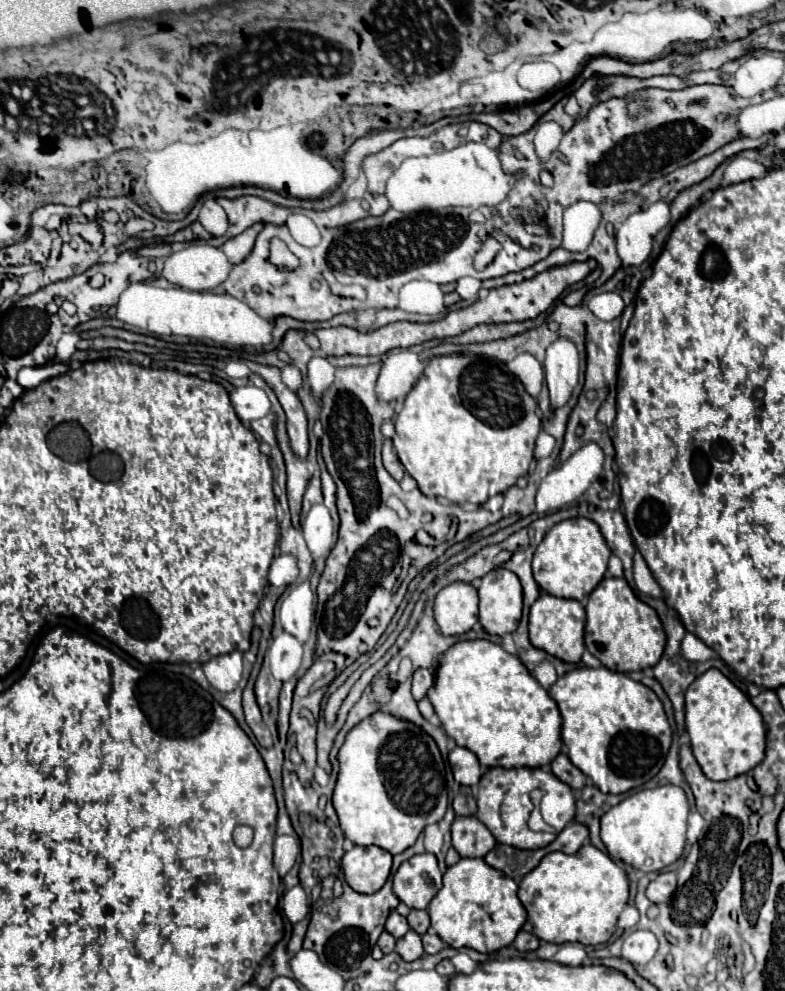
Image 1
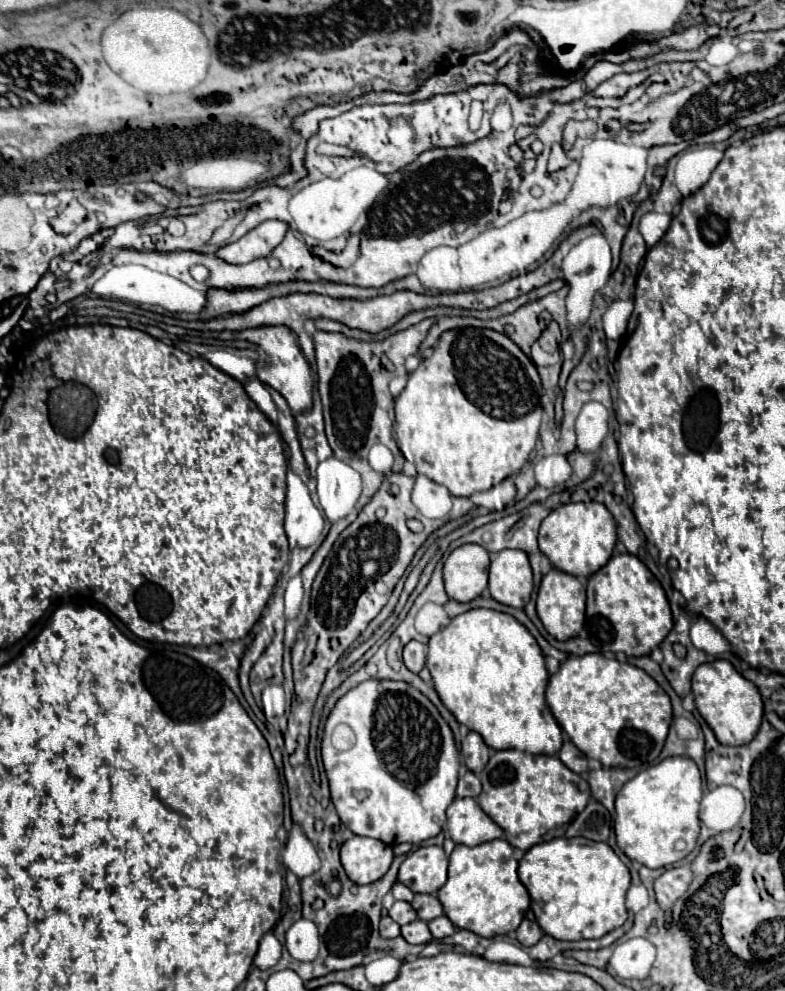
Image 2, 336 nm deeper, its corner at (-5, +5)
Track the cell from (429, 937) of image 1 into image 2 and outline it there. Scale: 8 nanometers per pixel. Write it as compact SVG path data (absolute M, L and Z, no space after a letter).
M445 915L429 921L429 929L431 929L431 935L433 935L435 939L443 939L443 937L449 937L449 935L455 933L455 925L453 925L453 923L449 921L449 917L445 917Z

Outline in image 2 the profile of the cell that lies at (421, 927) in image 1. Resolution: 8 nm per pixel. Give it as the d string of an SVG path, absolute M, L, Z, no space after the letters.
M417 893L411 905L415 907L419 919L423 919L423 921L431 921L431 919L443 915L443 905L441 905L441 901L437 899L437 895Z

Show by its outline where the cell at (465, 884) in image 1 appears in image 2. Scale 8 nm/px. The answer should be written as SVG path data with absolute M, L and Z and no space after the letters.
M505 839L487 841L475 847L455 845L449 857L447 883L437 891L445 915L459 929L469 929L481 937L509 933L519 927L529 909L529 893L517 877L513 847Z

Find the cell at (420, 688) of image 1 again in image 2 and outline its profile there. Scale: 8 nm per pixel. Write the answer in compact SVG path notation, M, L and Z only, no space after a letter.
M409 641L405 647L403 647L403 663L407 665L409 671L413 673L419 673L425 665L425 659L427 659L427 649L423 643L419 641Z

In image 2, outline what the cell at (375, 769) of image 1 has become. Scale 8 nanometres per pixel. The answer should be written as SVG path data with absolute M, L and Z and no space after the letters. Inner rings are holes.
M369 679L349 689L327 717L321 737L321 761L329 779L331 801L341 821L355 835L373 837L387 845L417 845L443 831L445 809L455 799L459 751L447 721L419 689L413 689L413 685L405 681ZM353 789L369 791L369 797L359 803L351 795Z

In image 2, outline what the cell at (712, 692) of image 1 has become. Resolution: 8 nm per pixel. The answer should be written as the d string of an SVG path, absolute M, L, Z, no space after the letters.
M715 659L699 665L693 673L693 695L701 717L713 729L717 741L723 745L745 745L755 737L763 719L763 699L757 687L741 677L729 661Z

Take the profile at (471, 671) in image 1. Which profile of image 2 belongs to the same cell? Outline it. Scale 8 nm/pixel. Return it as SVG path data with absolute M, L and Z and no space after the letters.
M469 609L449 621L447 627L431 635L427 653L427 667L431 671L435 691L445 707L461 725L481 733L485 743L493 749L517 749L525 753L557 755L563 743L561 727L545 703L545 689L549 673L545 657L535 637L513 615L493 609Z

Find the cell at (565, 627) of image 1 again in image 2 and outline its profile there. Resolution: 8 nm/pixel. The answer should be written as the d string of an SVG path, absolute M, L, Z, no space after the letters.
M551 569L539 587L537 595L537 613L545 629L559 641L567 641L575 637L585 623L585 587L575 575L569 575L559 569Z

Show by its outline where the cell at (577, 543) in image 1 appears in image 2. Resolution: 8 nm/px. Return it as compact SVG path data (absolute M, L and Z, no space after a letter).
M579 501L579 503L565 503L553 509L541 523L539 529L539 549L549 557L553 567L571 573L575 577L591 577L601 569L609 557L613 555L613 547L617 541L613 515L607 511L603 503L597 501Z

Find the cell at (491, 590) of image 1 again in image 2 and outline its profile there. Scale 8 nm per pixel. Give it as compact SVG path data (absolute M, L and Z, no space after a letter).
M503 549L490 556L489 591L503 605L523 609L533 591L533 575L527 553Z

